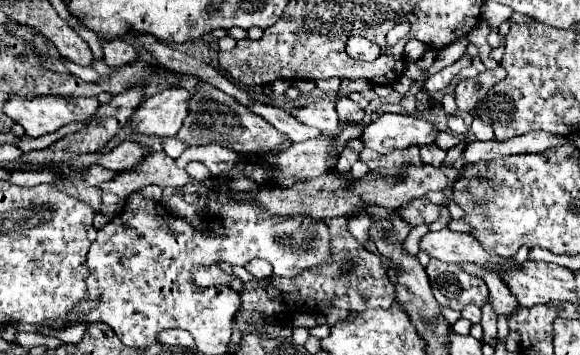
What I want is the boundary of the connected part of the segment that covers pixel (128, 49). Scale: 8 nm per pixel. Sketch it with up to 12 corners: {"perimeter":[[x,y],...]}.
{"perimeter":[[125,40],[101,42],[109,66],[137,60]]}

